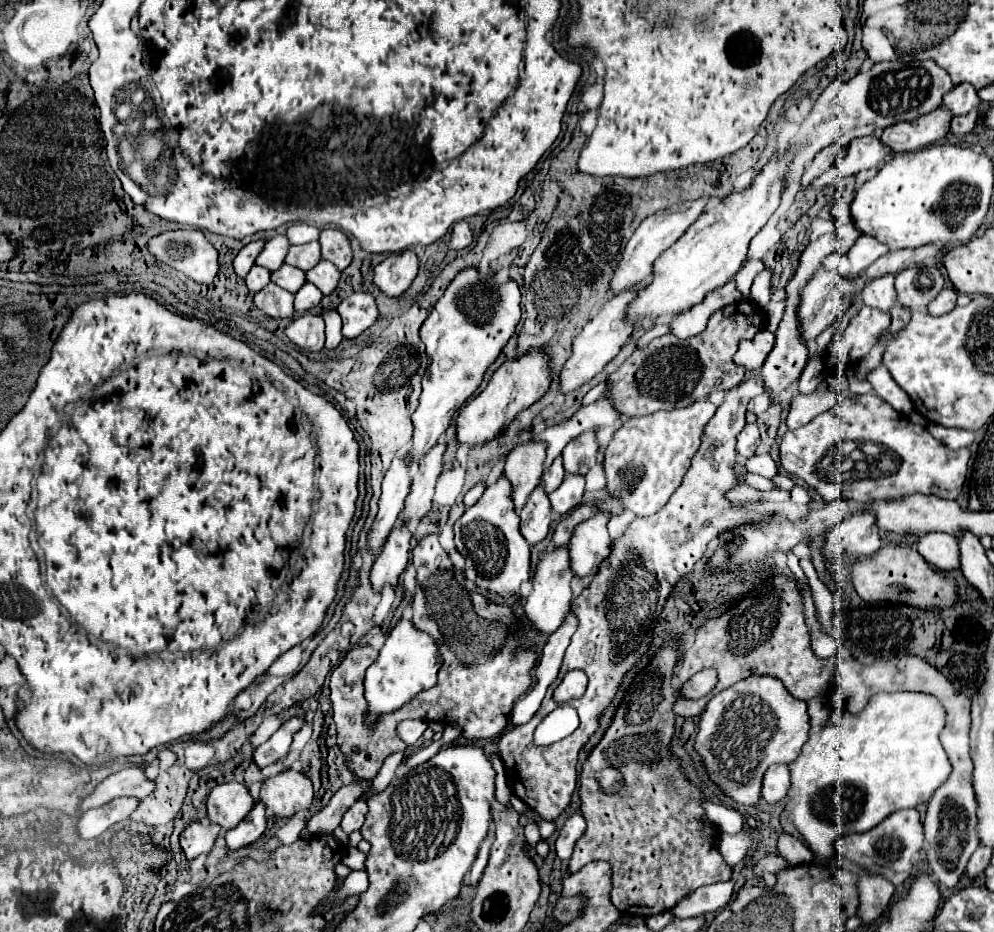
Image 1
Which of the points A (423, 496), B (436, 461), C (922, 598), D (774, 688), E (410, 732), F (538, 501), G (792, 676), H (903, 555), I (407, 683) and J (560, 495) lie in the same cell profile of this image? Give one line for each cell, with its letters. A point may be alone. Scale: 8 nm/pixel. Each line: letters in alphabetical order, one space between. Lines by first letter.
A B
C H
D
E
F
G
I
J

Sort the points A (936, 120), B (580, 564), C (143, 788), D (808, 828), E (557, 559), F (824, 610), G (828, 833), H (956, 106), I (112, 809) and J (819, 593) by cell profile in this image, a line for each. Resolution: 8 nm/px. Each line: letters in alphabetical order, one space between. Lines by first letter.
A
B
C
D G
E
F J
H
I

